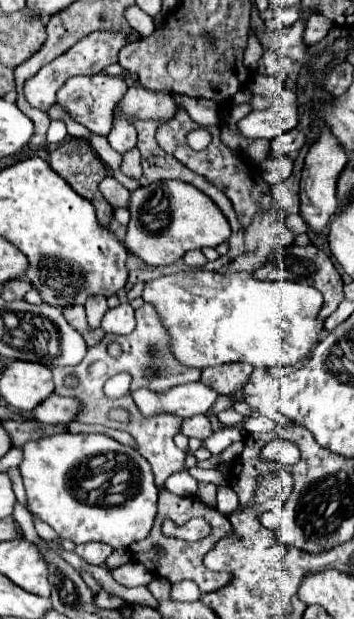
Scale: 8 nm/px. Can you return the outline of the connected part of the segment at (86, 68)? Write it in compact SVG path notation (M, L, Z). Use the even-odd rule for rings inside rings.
M93 32L85 38L81 38L73 48L69 48L65 54L61 54L59 58L55 58L53 62L45 64L33 78L29 78L23 86L25 98L33 108L39 108L43 112L47 112L53 104L57 104L57 92L59 88L71 78L71 76L79 76L79 74L97 74L101 72L105 66L115 64L117 62L117 54L119 50L125 46L125 34L117 32Z

